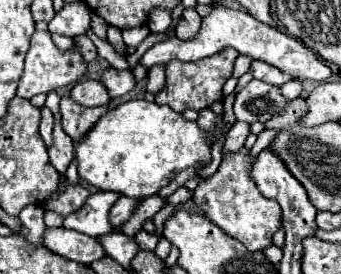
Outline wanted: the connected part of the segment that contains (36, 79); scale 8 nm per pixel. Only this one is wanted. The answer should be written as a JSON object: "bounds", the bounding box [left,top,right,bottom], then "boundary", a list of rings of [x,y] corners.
{"bounds":[16,30,86,100],"boundary":[[[36,30],[32,34],[32,42],[30,42],[30,50],[26,54],[26,66],[24,66],[24,74],[20,78],[20,84],[18,84],[18,92],[16,96],[20,98],[26,98],[30,100],[32,96],[44,92],[52,92],[52,90],[58,90],[58,88],[64,88],[68,84],[76,84],[84,74],[86,74],[86,60],[82,58],[78,46],[72,46],[68,52],[60,50],[52,38],[50,38],[50,32],[40,32]]]}

